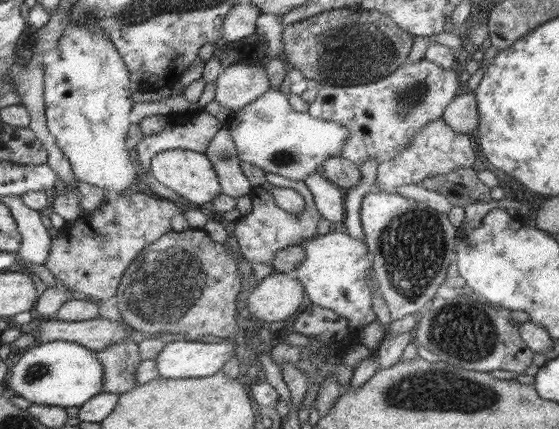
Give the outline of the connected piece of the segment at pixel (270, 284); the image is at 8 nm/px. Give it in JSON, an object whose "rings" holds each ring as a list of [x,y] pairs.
{"rings":[[[273,272],[258,283],[249,298],[247,298],[247,302],[249,302],[247,304],[249,314],[253,319],[278,324],[285,321],[285,318],[293,316],[301,308],[301,302],[303,302],[303,284],[297,278],[295,280],[289,278],[289,273]]]}

